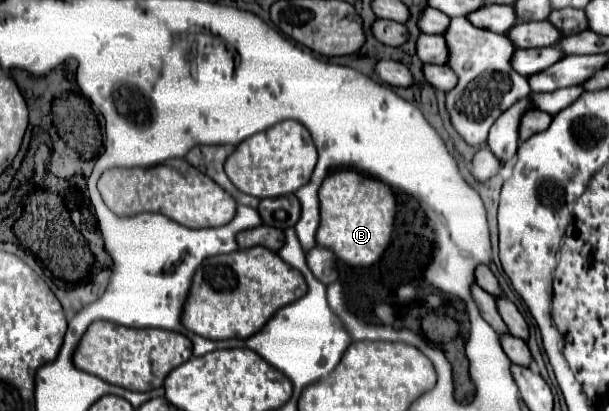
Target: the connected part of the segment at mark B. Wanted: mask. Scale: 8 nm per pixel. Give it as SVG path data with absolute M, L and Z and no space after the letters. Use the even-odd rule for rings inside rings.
M356 170L330 174L320 188L320 228L316 240L328 246L336 258L350 266L372 266L386 250L396 216L396 196L380 180L372 180Z

